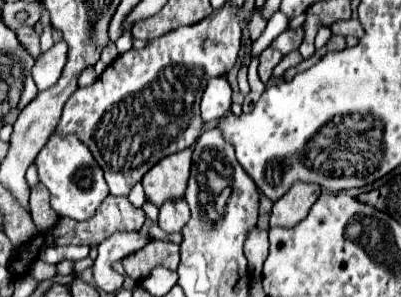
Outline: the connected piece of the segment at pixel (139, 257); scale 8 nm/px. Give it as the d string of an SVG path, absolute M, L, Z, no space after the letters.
M151 239L143 249L125 257L123 267L125 273L135 281L143 281L155 267L167 267L175 271L179 267L179 245Z

